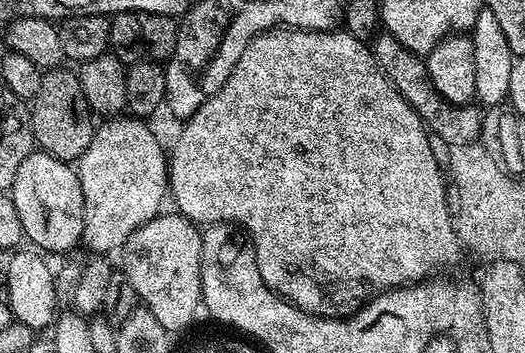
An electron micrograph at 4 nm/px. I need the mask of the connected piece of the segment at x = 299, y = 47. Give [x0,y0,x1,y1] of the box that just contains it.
[169,28,455,319]

